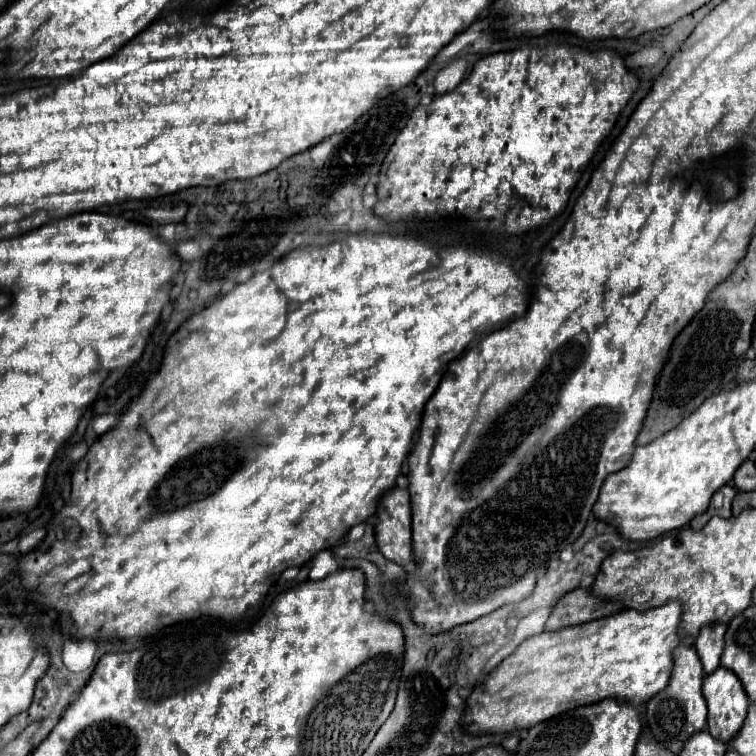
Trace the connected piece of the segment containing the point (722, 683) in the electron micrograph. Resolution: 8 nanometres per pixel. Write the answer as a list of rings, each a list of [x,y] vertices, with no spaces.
[[[725,667],[715,669],[703,681],[703,697],[709,707],[709,733],[727,743],[737,735],[747,717],[749,697],[741,687],[739,677]]]

